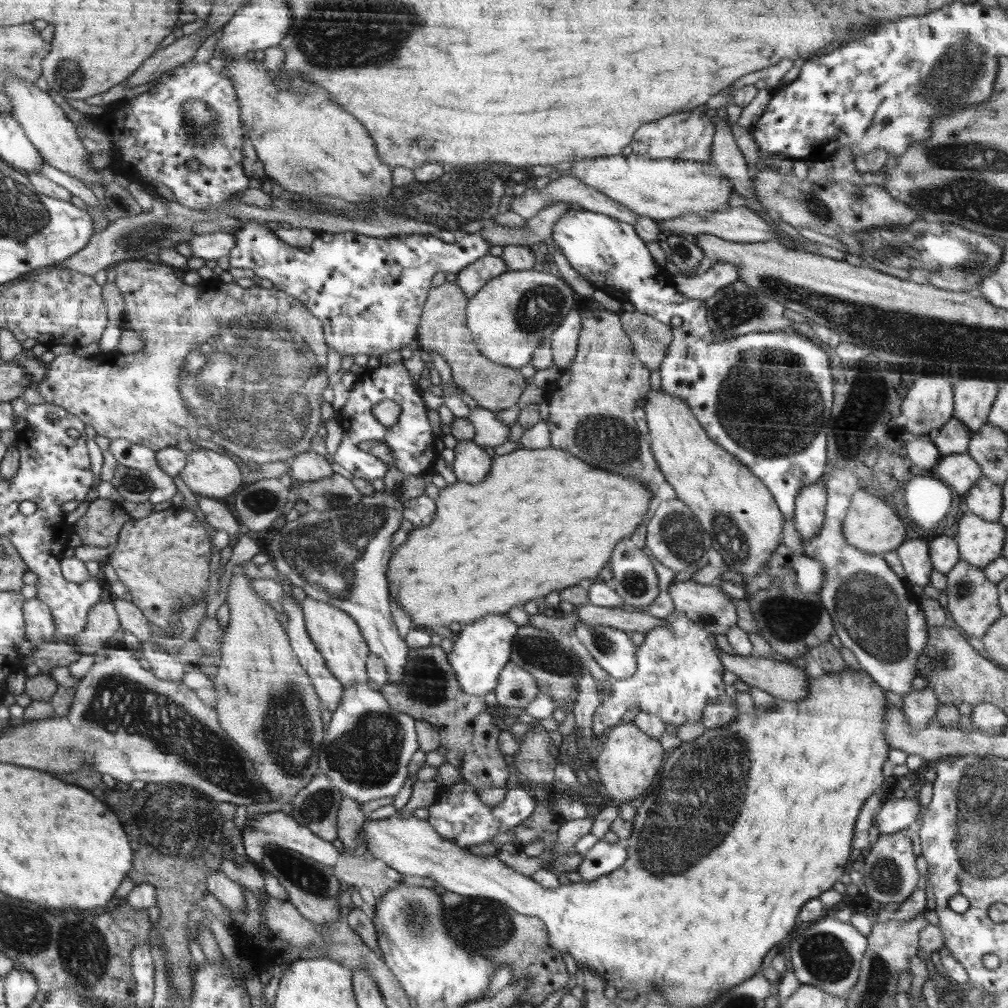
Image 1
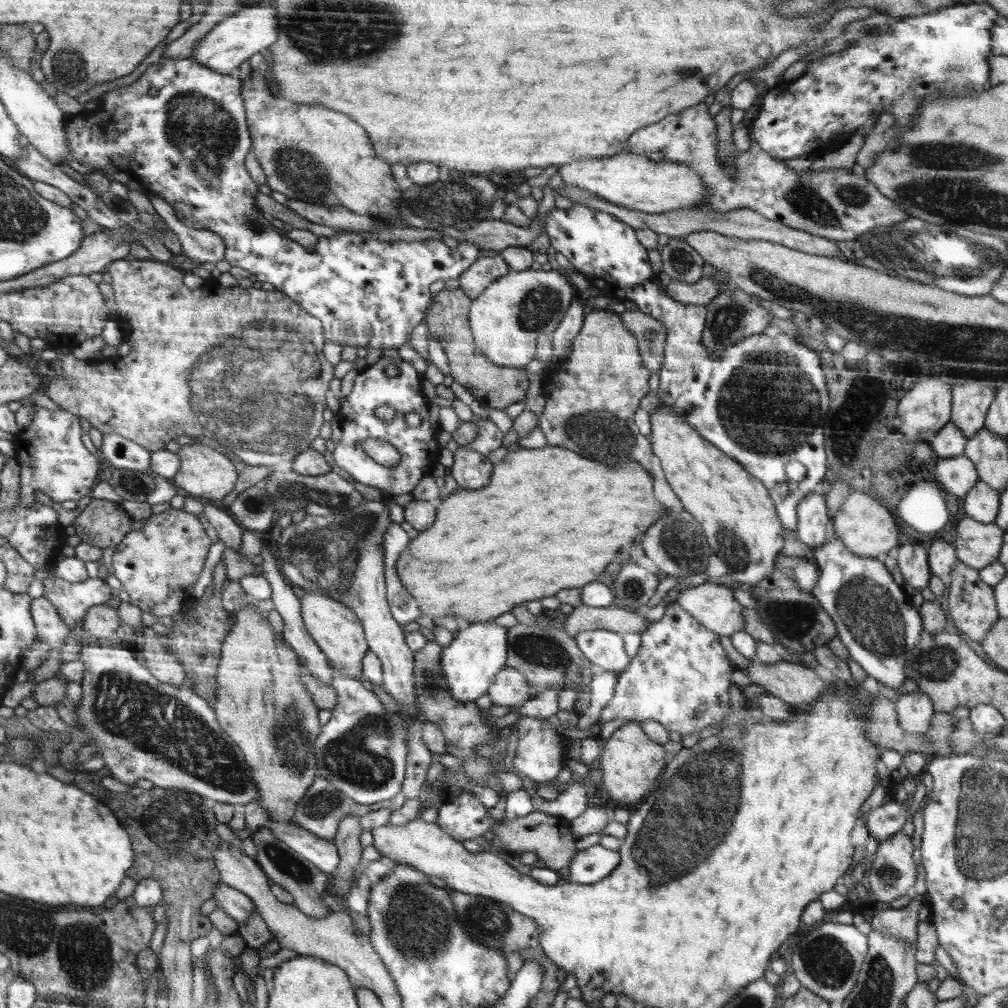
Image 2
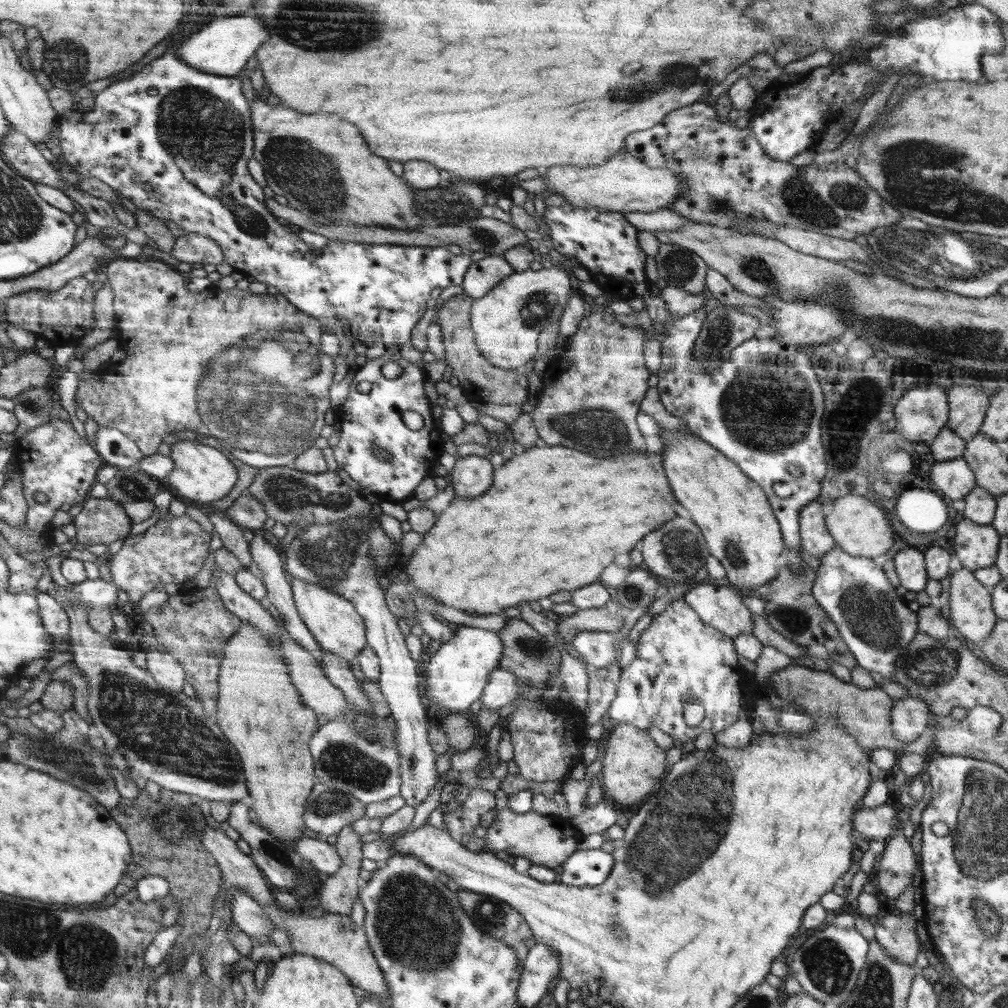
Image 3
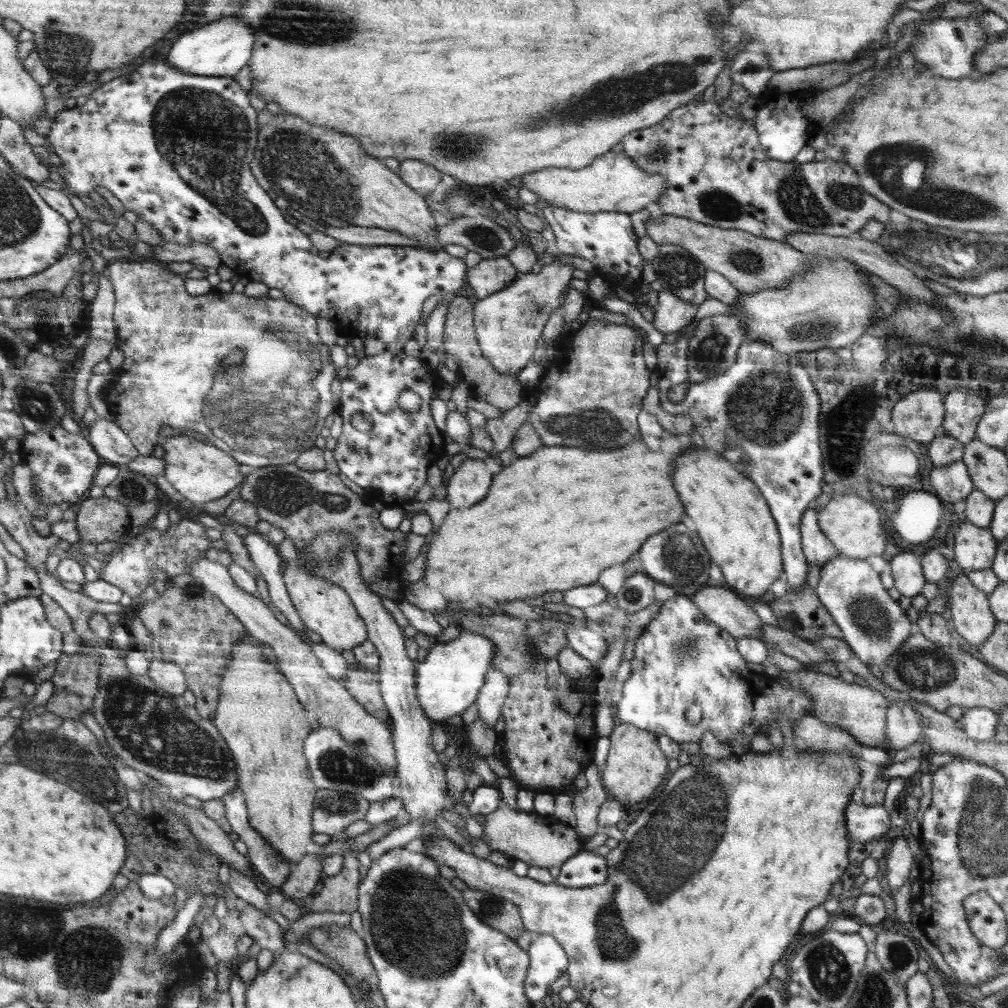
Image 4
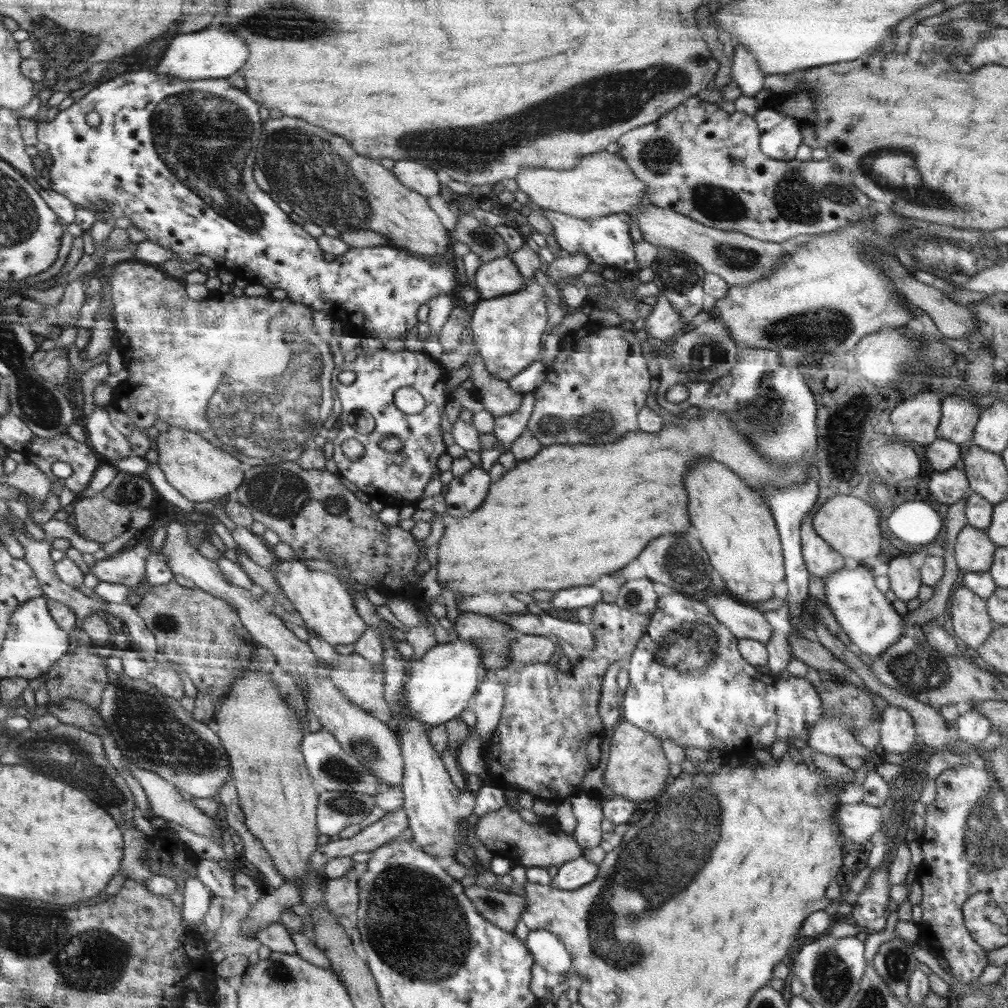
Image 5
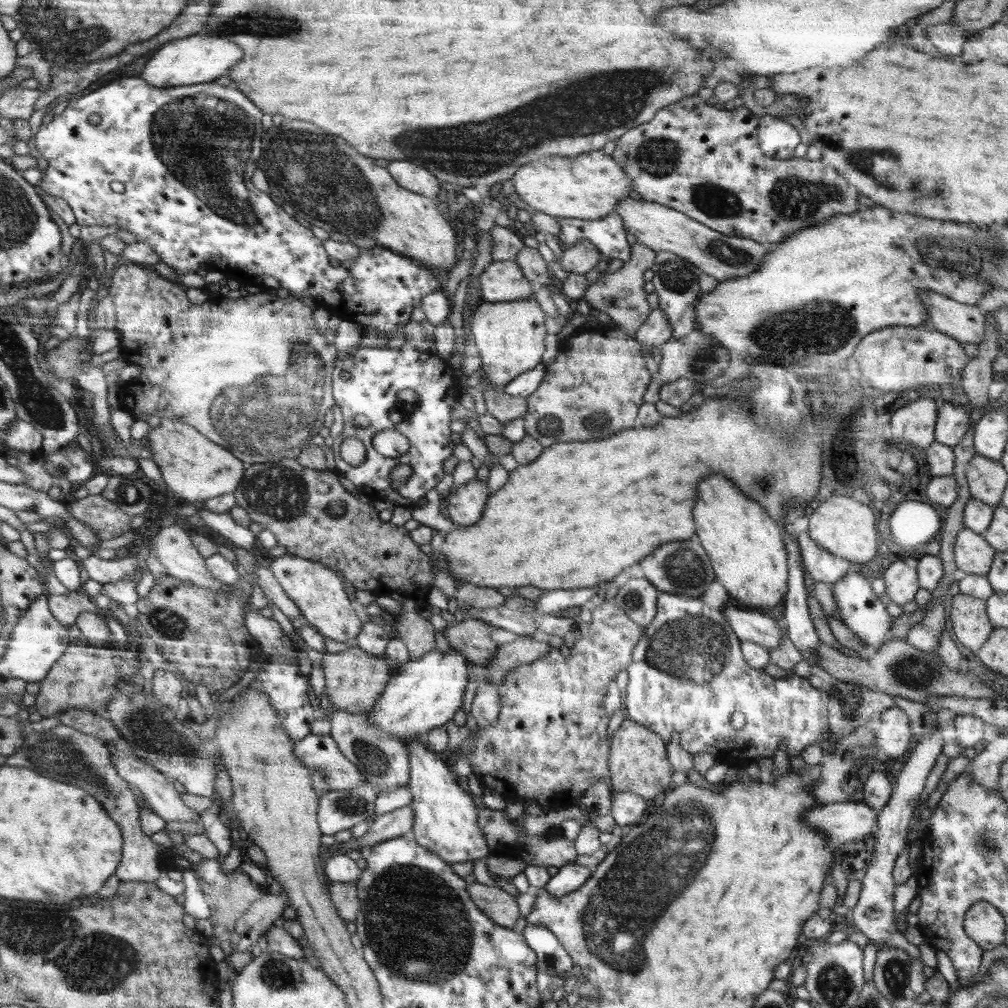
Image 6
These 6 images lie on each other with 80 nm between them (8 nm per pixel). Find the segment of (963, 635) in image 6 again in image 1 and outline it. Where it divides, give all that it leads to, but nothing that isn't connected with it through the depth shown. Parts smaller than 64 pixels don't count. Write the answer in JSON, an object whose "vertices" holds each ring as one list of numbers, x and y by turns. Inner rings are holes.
{"vertices":[[958,561,945,575,947,585,944,592,948,600,947,609,956,627,968,636,981,639,990,625,1003,615,999,605,997,583,990,582,986,578,982,567,966,561]]}

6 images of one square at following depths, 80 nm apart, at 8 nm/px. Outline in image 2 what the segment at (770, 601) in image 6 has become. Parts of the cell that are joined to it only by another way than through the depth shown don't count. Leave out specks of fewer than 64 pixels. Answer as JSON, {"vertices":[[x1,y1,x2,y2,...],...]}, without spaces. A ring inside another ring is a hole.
{"vertices":[[661,404,658,410,652,412,651,424,649,435,650,440,654,441,654,455,660,459,668,484,680,498,683,508,702,526,710,548,726,564,727,573,736,582,752,586,772,575,777,566,776,554,782,550,784,542,784,526,762,481,732,457,726,456,716,445,710,444,684,417,678,416,668,406]]}

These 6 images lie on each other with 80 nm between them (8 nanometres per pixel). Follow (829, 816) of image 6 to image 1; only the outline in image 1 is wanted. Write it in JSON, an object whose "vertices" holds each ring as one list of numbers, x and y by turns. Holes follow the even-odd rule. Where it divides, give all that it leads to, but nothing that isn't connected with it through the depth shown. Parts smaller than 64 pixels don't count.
{"vertices":[[913,790,900,799,885,798,877,815,873,818,880,833,892,834,904,831,912,822,915,822,920,812,920,801,916,795,918,793]]}

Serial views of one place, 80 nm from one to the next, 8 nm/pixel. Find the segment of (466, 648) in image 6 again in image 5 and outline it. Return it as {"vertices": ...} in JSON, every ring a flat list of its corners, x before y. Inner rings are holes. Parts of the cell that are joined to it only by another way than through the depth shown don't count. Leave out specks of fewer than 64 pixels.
{"vertices":[[478,613,460,614,454,623,458,639,472,641,480,650,487,671,500,671,511,665,510,647,513,643,504,634,513,628,499,619]]}

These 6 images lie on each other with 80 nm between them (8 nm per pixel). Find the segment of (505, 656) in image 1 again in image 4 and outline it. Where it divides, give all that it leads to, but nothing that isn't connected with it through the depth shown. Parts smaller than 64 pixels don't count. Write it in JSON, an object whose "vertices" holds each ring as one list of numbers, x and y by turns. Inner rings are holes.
{"vertices":[[462,631,457,638,433,646,422,663,416,663,418,702,433,725,440,725,451,716,462,714,477,700,484,678,492,669,496,645,489,638,472,631]]}

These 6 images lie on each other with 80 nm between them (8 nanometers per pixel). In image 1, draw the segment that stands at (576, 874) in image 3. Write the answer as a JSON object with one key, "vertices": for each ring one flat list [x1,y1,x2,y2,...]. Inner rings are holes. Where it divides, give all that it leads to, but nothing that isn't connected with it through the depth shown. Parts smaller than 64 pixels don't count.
{"vertices":[[620,838,614,843,599,839,576,867,575,871,583,878,582,882,597,880,624,865,627,860,625,843]]}

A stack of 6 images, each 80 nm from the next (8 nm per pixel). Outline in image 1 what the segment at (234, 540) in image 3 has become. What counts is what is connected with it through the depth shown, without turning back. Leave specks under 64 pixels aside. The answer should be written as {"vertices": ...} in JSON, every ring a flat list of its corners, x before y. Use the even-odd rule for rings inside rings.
{"vertices":[[197,495,197,505,206,515,206,522,214,528,214,530,225,531,233,538,233,535,240,535,244,531,241,524,233,516,233,513,214,497,205,497]]}

